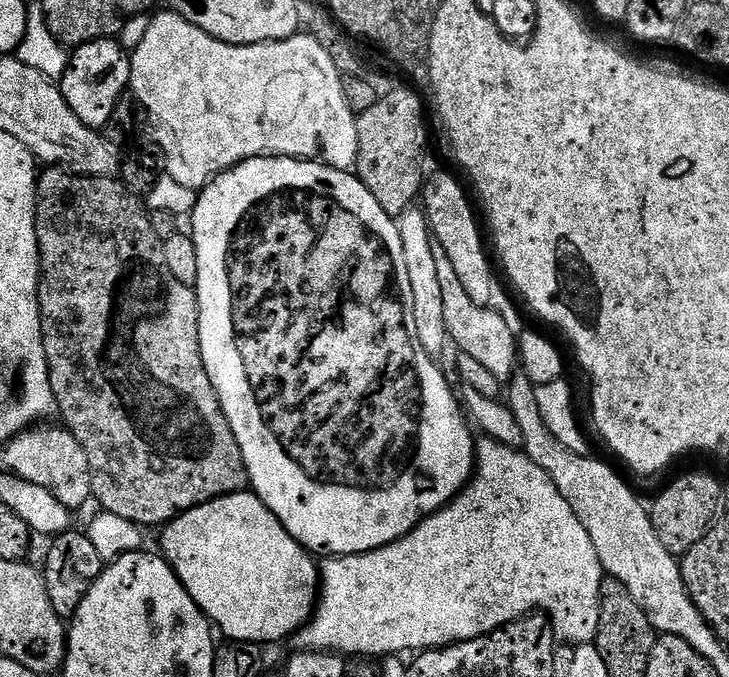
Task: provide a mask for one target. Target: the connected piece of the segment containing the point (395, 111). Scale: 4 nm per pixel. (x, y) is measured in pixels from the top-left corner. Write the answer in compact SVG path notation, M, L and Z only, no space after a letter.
M392 88L388 93L377 95L369 108L363 109L356 116L356 138L358 140L355 175L378 198L378 206L386 210L393 218L411 207L412 200L421 195L422 185L426 179L424 172L424 143L428 140L428 132L424 129L424 104L408 88Z

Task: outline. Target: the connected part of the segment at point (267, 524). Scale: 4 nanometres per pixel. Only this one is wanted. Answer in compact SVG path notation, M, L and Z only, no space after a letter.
M251 490L235 492L188 508L163 525L160 548L182 586L205 616L232 642L265 646L309 623L318 603L318 564L313 553L299 544Z

